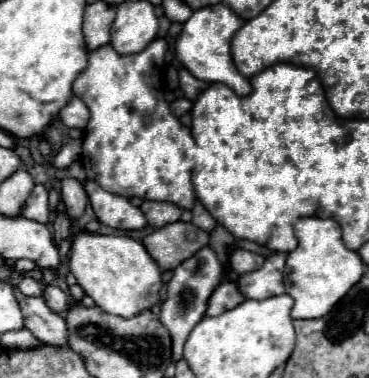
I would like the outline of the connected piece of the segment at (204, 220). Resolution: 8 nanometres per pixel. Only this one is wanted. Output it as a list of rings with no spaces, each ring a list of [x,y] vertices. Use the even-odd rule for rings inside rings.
[[[195,202],[195,208],[193,208],[193,220],[191,224],[195,224],[197,228],[203,228],[203,232],[211,234],[215,230],[215,220],[211,218],[211,214],[203,208],[201,202]]]

